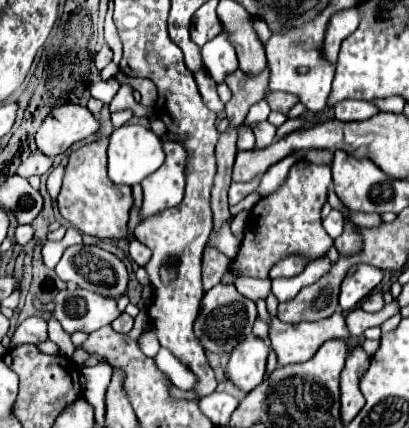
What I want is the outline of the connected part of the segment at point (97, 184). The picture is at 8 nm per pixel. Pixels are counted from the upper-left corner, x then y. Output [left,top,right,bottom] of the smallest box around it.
[56,138,132,238]

